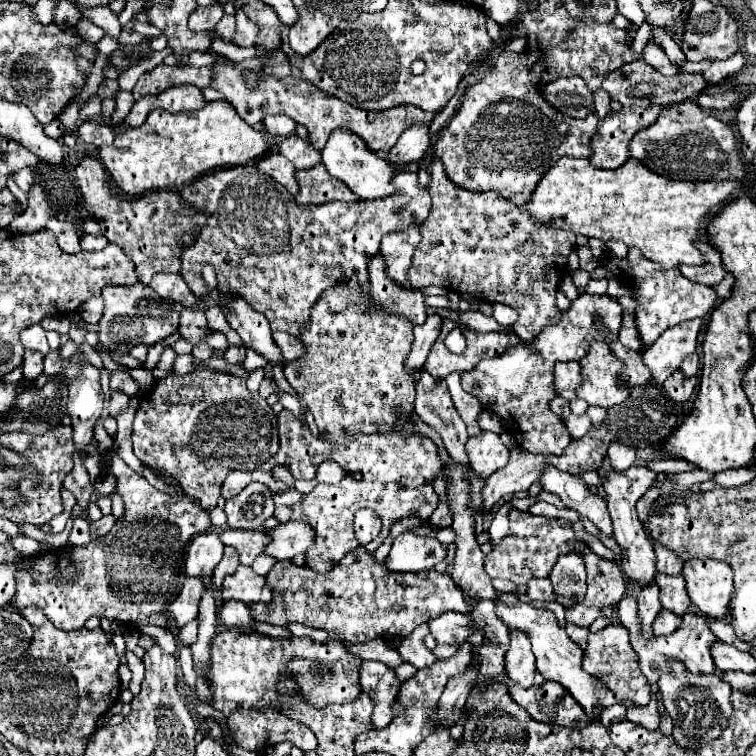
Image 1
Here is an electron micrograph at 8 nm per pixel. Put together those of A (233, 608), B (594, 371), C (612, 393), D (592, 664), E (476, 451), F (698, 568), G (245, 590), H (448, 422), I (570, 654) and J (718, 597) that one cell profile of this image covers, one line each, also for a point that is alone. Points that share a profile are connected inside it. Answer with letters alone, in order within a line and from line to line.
A
B C
D
E
F J
G
H
I

